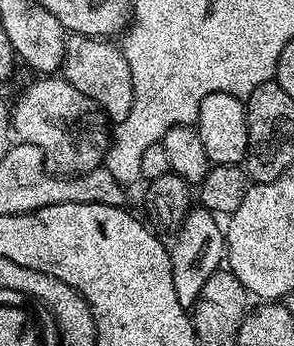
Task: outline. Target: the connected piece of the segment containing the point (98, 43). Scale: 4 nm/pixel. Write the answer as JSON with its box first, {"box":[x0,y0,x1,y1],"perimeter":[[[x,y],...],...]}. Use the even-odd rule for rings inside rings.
{"box":[61,34,133,122],"perimeter":[[[70,34],[61,73],[72,87],[81,91],[81,95],[99,105],[108,122],[121,122],[127,118],[129,111],[133,111],[133,71],[129,71],[129,63],[118,44],[102,37]]]}

